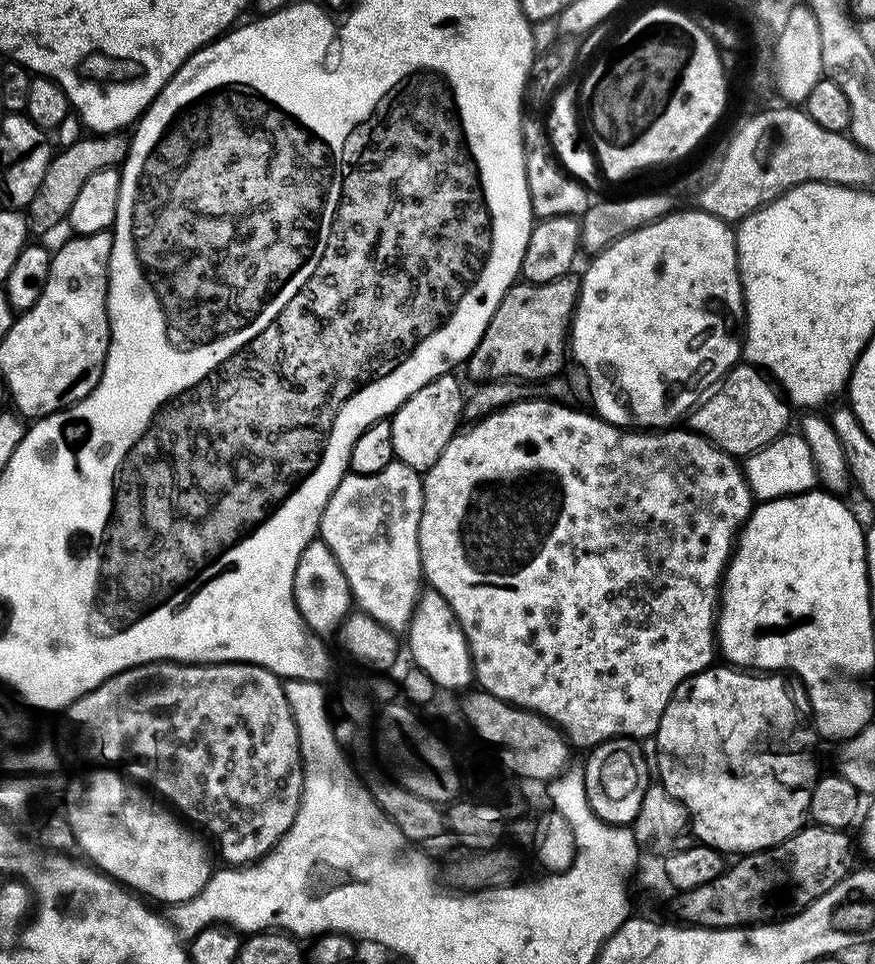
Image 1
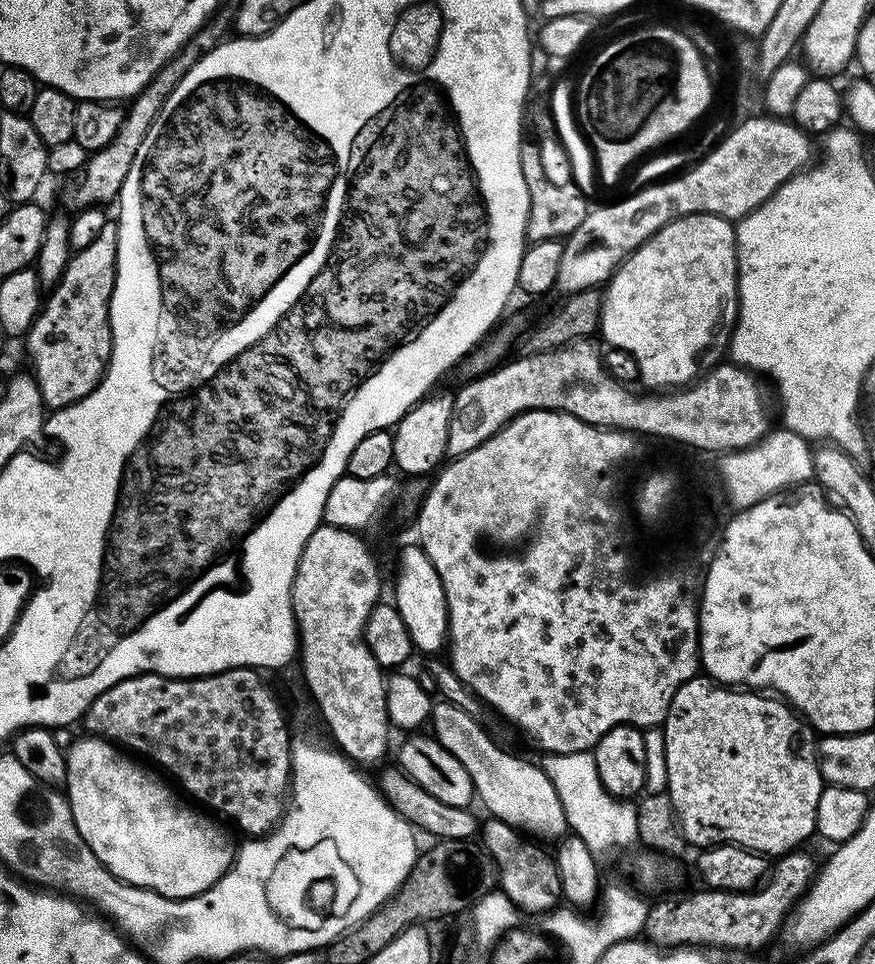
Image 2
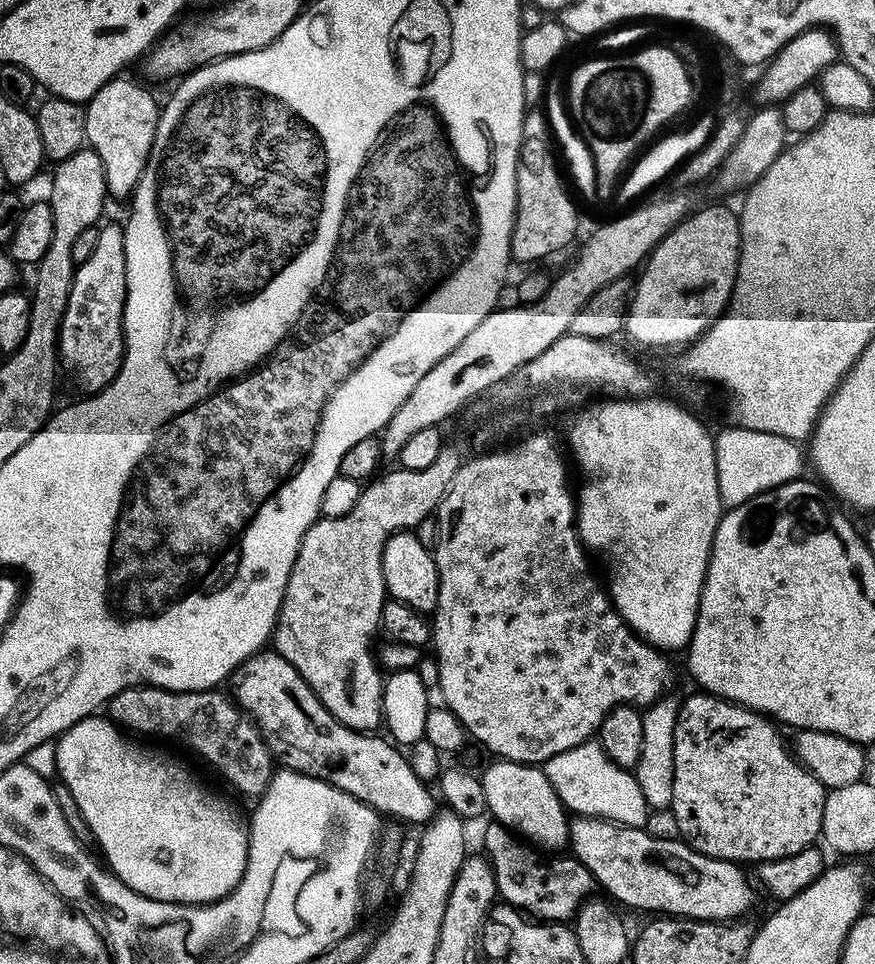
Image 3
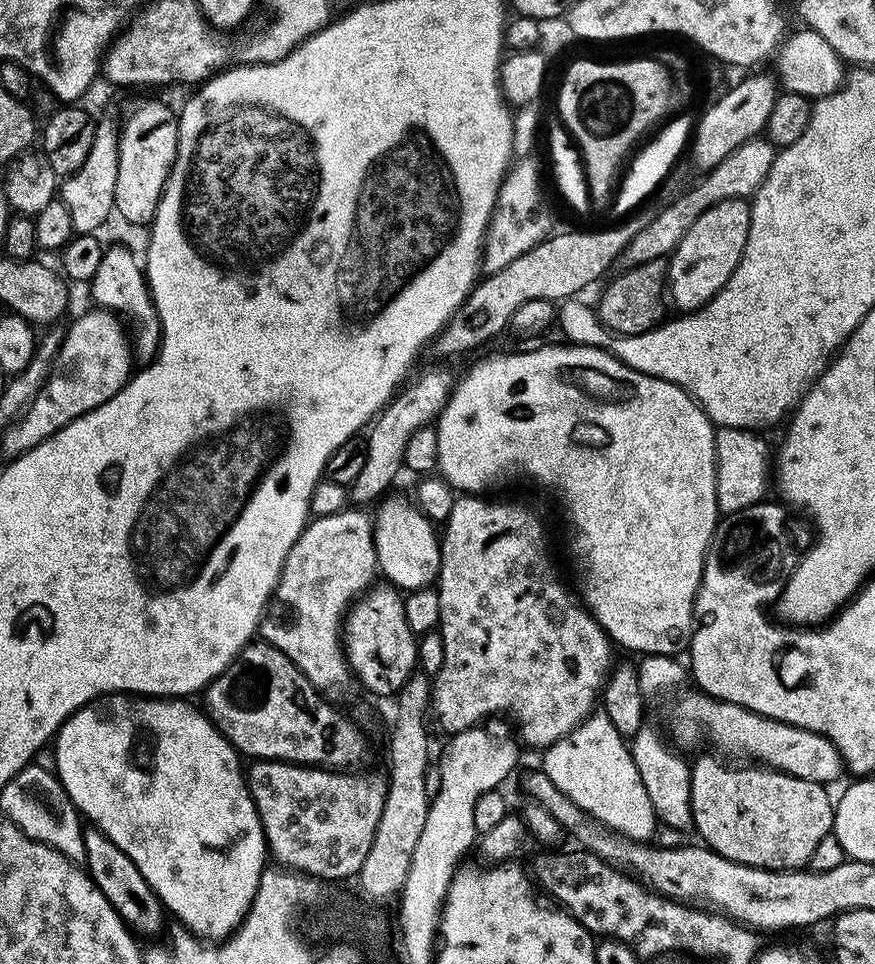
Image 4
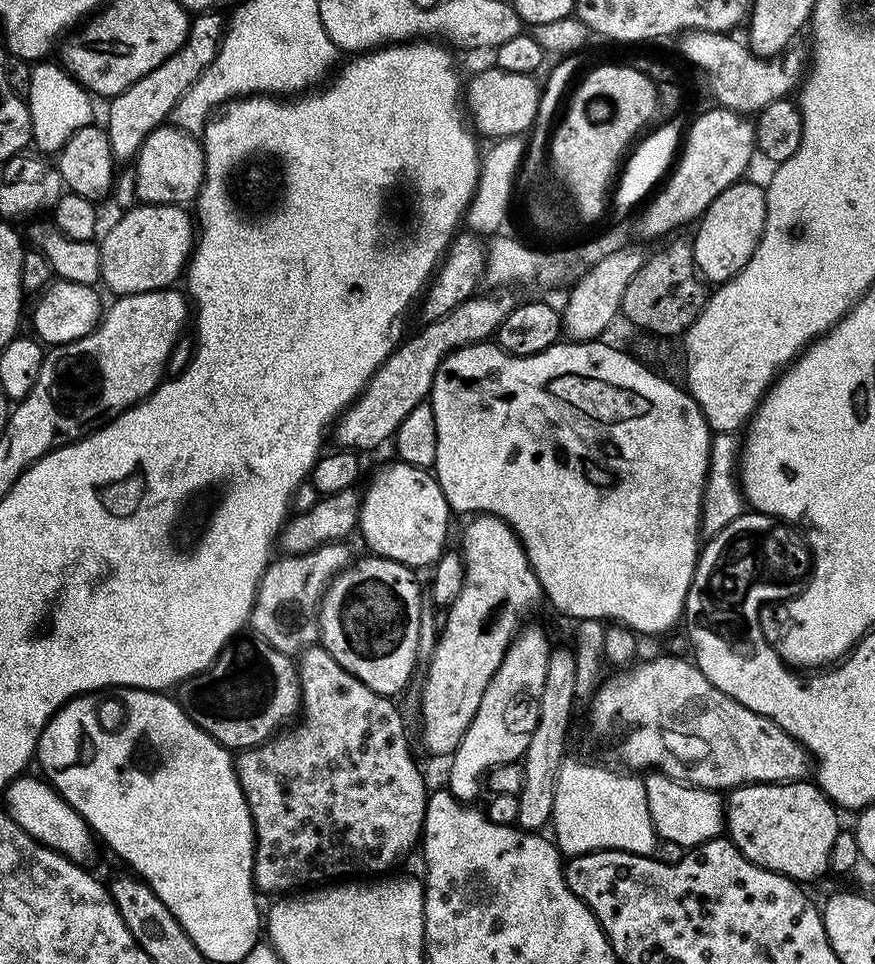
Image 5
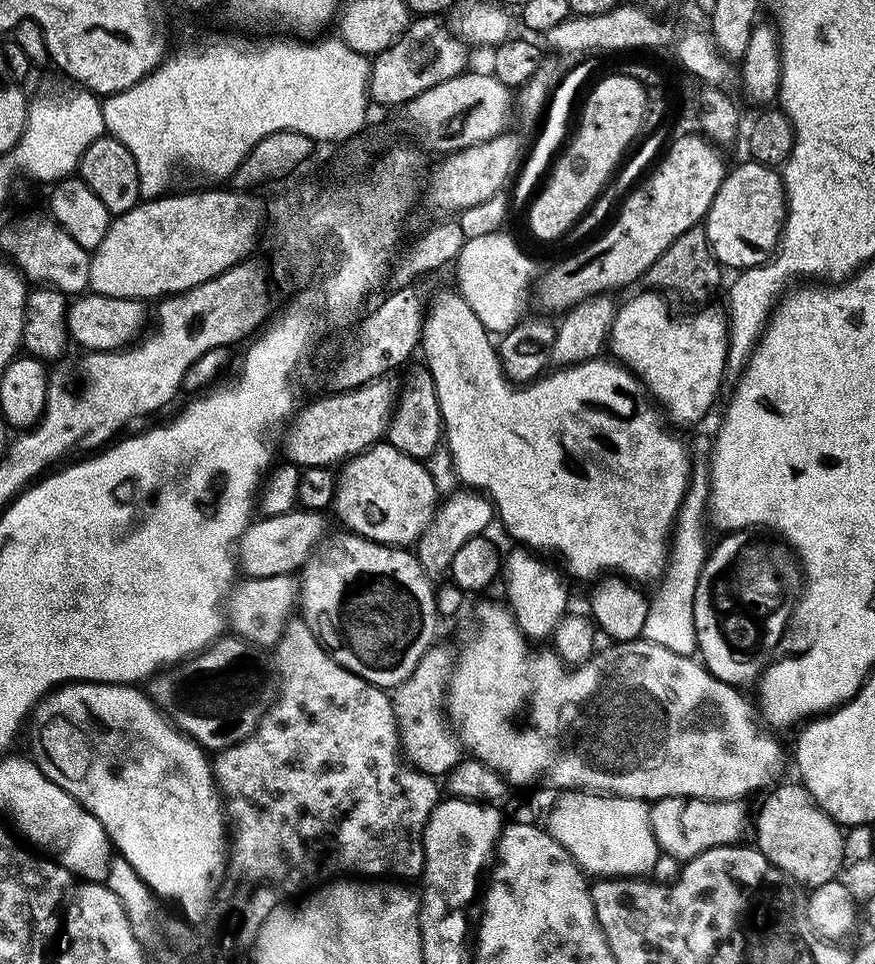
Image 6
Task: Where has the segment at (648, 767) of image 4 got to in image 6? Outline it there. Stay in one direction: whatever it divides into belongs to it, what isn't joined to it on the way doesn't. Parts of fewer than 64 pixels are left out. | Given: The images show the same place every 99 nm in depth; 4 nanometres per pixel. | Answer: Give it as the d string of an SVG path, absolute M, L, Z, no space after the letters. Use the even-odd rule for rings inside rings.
M667 796L655 801L649 807L651 828L661 853L677 856L681 862L687 862L707 848L716 848L719 844L735 844L744 832L744 823L749 823L750 812L743 808L740 800L694 800L683 796Z

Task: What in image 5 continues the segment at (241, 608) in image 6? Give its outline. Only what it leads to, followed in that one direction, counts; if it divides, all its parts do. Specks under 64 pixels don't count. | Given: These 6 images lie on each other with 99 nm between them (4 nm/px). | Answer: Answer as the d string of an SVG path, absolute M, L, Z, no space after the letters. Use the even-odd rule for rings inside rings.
M340 542L323 544L304 555L287 555L282 560L273 559L269 563L256 590L256 601L252 604L250 617L250 628L269 648L289 654L301 651L302 643L296 637L296 628L292 624L317 611L325 588L332 583L333 576L349 563L350 557L344 546Z

